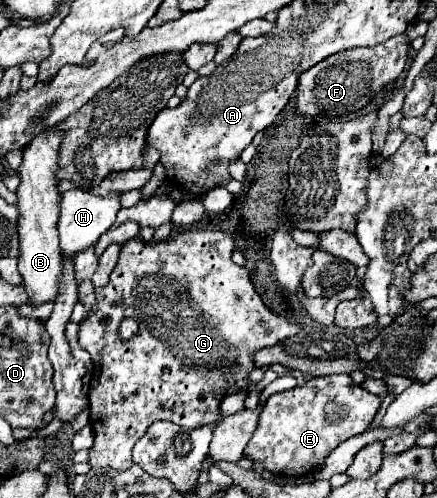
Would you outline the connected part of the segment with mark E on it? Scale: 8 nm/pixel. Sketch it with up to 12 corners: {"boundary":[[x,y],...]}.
{"boundary":[[350,375],[274,393],[244,455],[308,475],[382,399]]}

